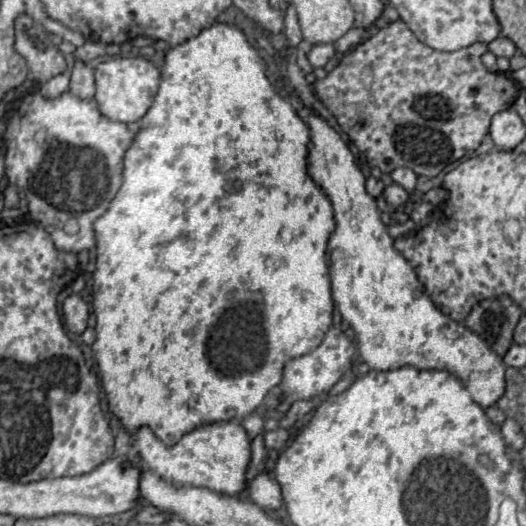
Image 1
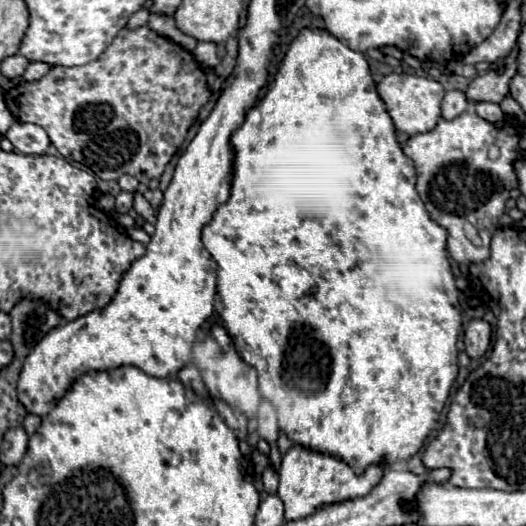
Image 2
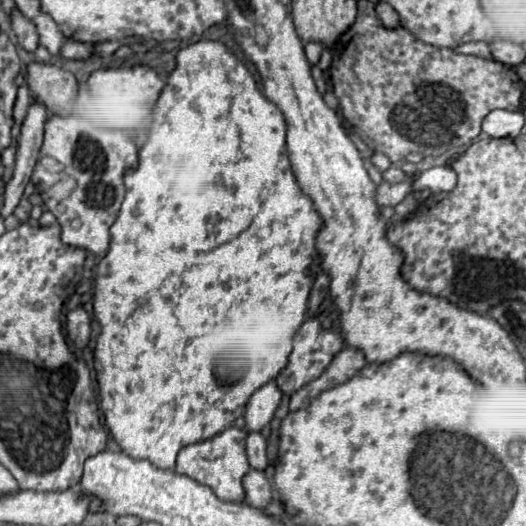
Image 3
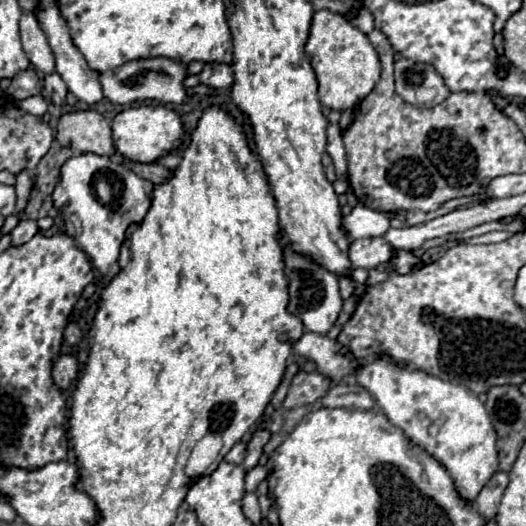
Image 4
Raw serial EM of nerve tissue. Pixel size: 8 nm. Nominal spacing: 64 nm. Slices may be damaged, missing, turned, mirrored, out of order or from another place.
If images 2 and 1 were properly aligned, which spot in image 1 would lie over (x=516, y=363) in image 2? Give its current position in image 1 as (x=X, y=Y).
(x=38, y=340)

